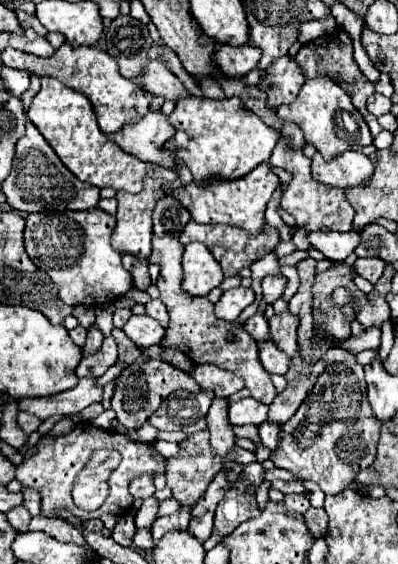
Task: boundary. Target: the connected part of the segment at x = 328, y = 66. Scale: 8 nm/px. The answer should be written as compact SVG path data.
M336 30L334 34L330 34L330 36L326 36L326 38L318 38L318 40L312 40L312 42L308 42L308 44L304 44L304 46L300 48L300 52L296 54L296 62L304 68L306 78L328 76L328 78L332 78L334 82L338 82L338 84L352 96L354 106L356 106L356 108L360 110L360 114L364 116L364 120L366 120L366 124L370 126L372 134L376 136L376 134L382 130L382 126L378 124L376 116L372 116L372 114L366 110L366 100L368 100L370 94L374 94L374 84L368 82L368 80L364 78L364 74L360 72L360 68L356 66L354 56L352 56L352 38L350 38L350 34L348 34L346 30Z

